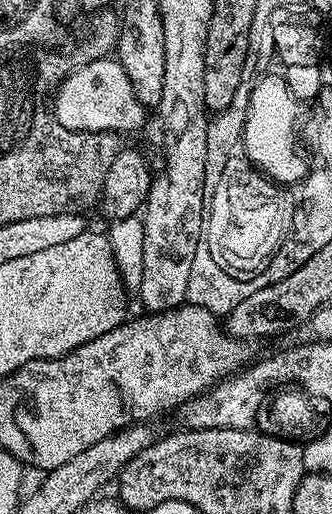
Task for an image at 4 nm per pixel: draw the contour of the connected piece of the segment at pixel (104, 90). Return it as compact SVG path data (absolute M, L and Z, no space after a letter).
M118 58L87 59L84 64L76 71L74 68L55 92L53 110L57 121L65 125L65 129L74 131L124 133L137 130L146 121L149 111L137 101L133 85L129 85L129 77L125 77Z

